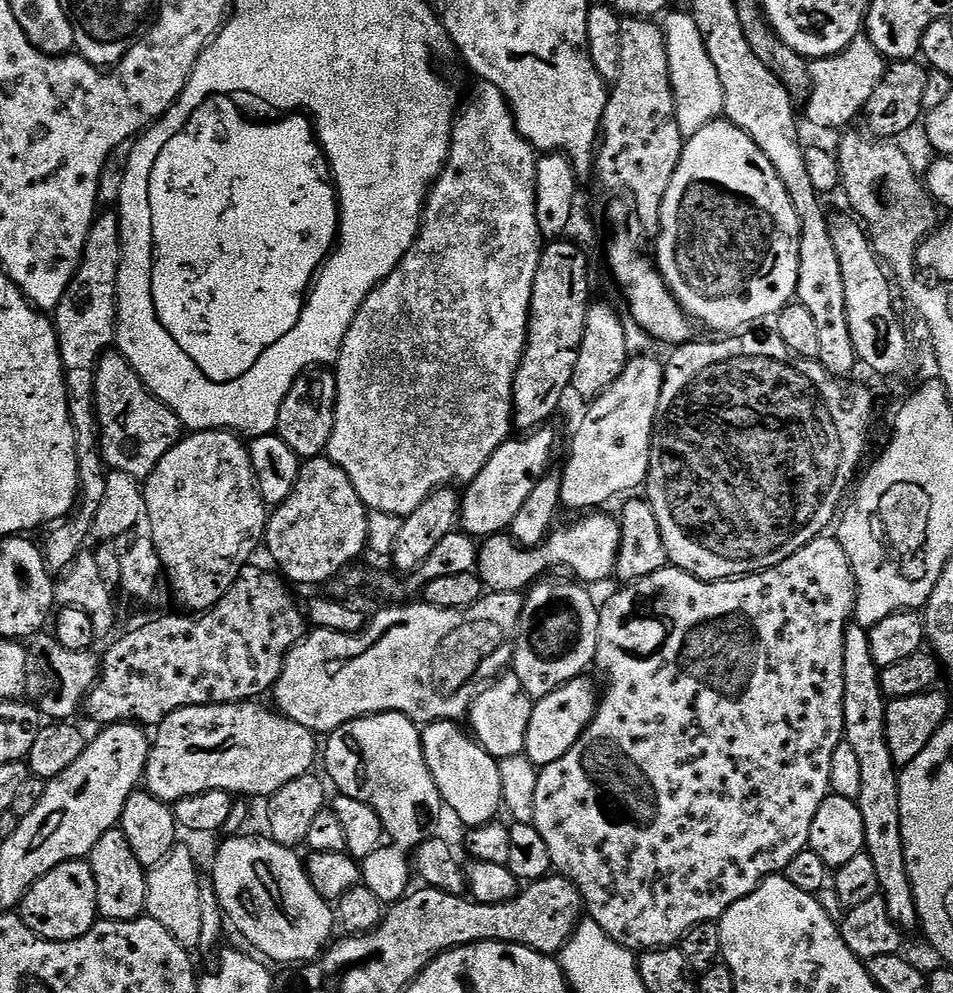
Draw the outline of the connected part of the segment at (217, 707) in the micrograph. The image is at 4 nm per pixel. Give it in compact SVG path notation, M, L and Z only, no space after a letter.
M245 702L207 704L174 710L174 714L167 716L155 729L156 736L154 732L154 739L148 750L148 761L144 767L143 783L146 785L146 791L169 806L187 796L210 790L230 792L240 798L267 798L282 790L286 782L294 782L294 778L309 775L315 769L312 767L315 764L317 767L318 764L317 733L310 731L306 726L298 726L298 722L269 708L263 708L260 702Z

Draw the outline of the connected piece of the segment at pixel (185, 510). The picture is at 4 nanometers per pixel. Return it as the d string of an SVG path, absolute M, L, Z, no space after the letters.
M227 430L185 435L166 453L162 462L158 462L142 489L150 539L160 556L166 580L168 576L172 583L177 602L189 613L207 612L228 593L266 536L270 512L256 485L248 444L237 433Z

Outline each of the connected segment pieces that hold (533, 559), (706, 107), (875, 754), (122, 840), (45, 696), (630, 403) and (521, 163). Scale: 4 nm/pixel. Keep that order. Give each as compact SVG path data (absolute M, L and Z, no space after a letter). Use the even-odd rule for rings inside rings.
M588 514L573 528L553 531L548 539L533 549L521 547L507 533L487 537L479 547L476 572L491 592L514 593L530 588L546 570L561 564L573 572L571 575L585 585L593 586L599 580L611 577L616 571L616 549L620 546L620 522L614 515Z
M687 11L677 16L669 15L666 23L666 43L668 46L668 78L672 83L672 97L676 100L676 117L680 133L685 136L698 134L702 126L711 120L721 119L724 111L724 91L718 82L718 70L706 54L704 40L701 38L694 18Z
M855 622L849 623L844 634L844 737L855 751L859 763L862 787L856 805L866 826L864 851L870 854L878 874L878 895L885 900L889 916L901 929L915 929L916 907L910 878L906 874L904 839L900 822L900 777L898 766L890 754L884 730L886 697L880 689L880 669L870 654L868 629Z
M119 827L102 834L86 859L94 874L96 911L103 919L136 920L145 915L148 873L144 865L138 862L138 858L134 858L134 850L130 850L130 842Z
M37 634L27 641L28 661L26 674L28 686L26 696L31 703L37 705L45 717L52 722L68 722L73 719L75 712L81 711L82 705L88 698L92 687L100 678L102 663L95 651L75 652L66 650L62 642L58 642L55 635Z
M652 356L629 359L626 370L600 395L587 405L588 413L576 428L568 461L560 476L561 505L567 508L596 510L599 504L615 496L632 494L648 478L652 427L656 425L658 398L664 385L664 364Z
M484 86L481 89L480 96L474 97L465 106L464 113L461 116L459 113L455 117L452 125L452 145L448 148L448 161L444 164L440 176L437 178L436 183L432 185L428 198L424 202L424 215L420 217L420 232L412 244L412 249L405 254L400 265L362 302L354 322L350 322L350 330L346 330L344 344L340 347L340 357L336 359L334 365L336 374L336 421L334 422L334 430L330 434L326 456L327 459L336 463L348 475L350 482L354 482L354 490L358 490L360 501L364 503L365 508L373 512L385 512L388 515L403 518L410 515L414 510L418 510L418 506L422 506L422 502L426 502L426 498L432 492L437 492L439 488L455 484L460 486L471 484L472 479L482 470L482 466L486 466L486 462L490 462L490 458L514 432L514 425L512 423L512 387L514 386L516 371L524 357L524 348L528 345L528 311L530 310L530 298L532 297L532 287L534 286L534 274L538 270L538 262L540 261L542 251L542 237L538 230L538 218L536 217L536 162L538 156L532 145L524 139L524 135L516 129L516 120L512 116L512 109L508 107L508 102L505 100L504 95L498 89L491 86Z

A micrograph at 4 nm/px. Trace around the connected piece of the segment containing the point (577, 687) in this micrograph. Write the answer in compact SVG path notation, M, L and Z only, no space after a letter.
M587 675L579 676L577 680L563 684L558 690L539 697L533 703L523 755L528 756L537 769L558 762L558 758L562 758L562 754L566 754L570 746L578 742L580 735L588 729L589 722L596 716L598 688L596 692L595 686L588 679Z

